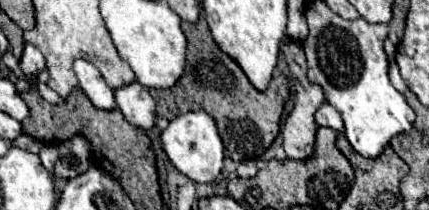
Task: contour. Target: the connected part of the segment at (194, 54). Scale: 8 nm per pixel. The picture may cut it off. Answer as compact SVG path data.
M182 21L182 31L188 39L186 69L180 81L170 89L180 113L206 111L208 115L212 115L232 161L248 161L260 157L272 145L280 131L284 97L278 91L290 91L288 79L284 75L272 77L268 89L258 91L248 81L240 65L214 43L206 21Z

